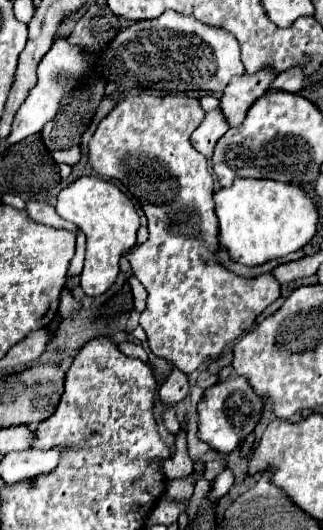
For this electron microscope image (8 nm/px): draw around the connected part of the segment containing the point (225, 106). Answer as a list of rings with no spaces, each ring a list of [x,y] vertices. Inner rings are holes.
[[[260,70],[258,74],[242,74],[232,78],[232,82],[226,86],[222,98],[220,98],[220,110],[230,126],[240,126],[246,118],[246,112],[250,106],[260,98],[270,82],[276,78],[276,74],[268,70]]]

